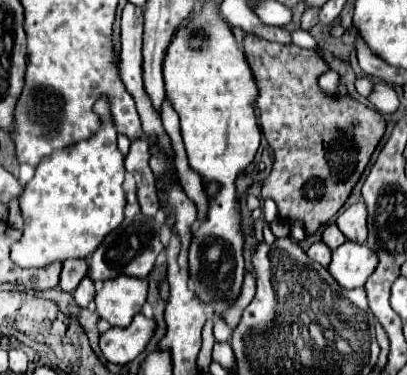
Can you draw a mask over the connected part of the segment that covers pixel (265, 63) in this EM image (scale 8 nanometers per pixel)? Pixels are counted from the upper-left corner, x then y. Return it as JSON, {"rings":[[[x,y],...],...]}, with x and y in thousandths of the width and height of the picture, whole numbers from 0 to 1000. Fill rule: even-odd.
{"rings":[[[609,91],[600,101],[600,139],[639,240],[629,288],[639,293],[644,352],[673,400],[668,453],[644,485],[644,528],[668,528],[678,539],[693,592],[737,587],[752,629],[767,629],[855,533],[943,363],[948,320],[929,293],[894,283],[860,251],[811,256],[791,245],[781,208],[811,187],[811,171],[776,133],[658,112]],[[835,352],[850,352],[860,384],[880,395],[875,448],[860,469],[845,469],[850,416],[811,411],[811,389],[835,373]]]}

